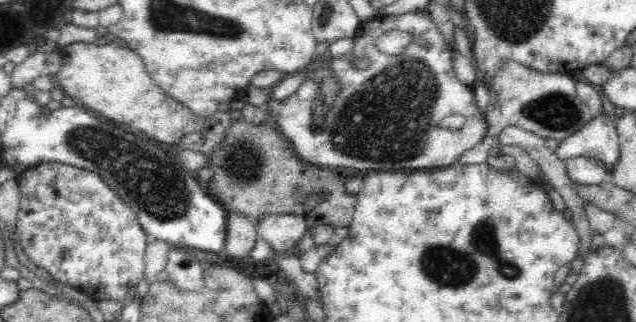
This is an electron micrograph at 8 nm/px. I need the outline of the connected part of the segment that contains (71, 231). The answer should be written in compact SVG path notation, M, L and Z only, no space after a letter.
M46 162L18 174L21 206L16 232L24 252L38 268L49 272L56 280L85 292L95 301L115 300L126 303L144 279L144 256L149 238L137 214L116 191L95 172L76 166Z

